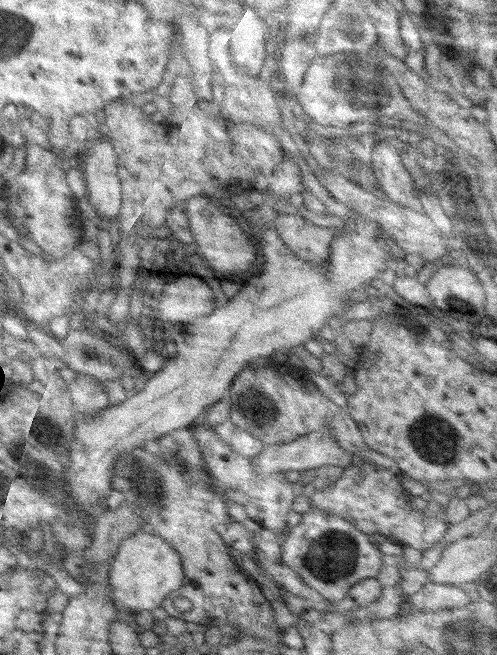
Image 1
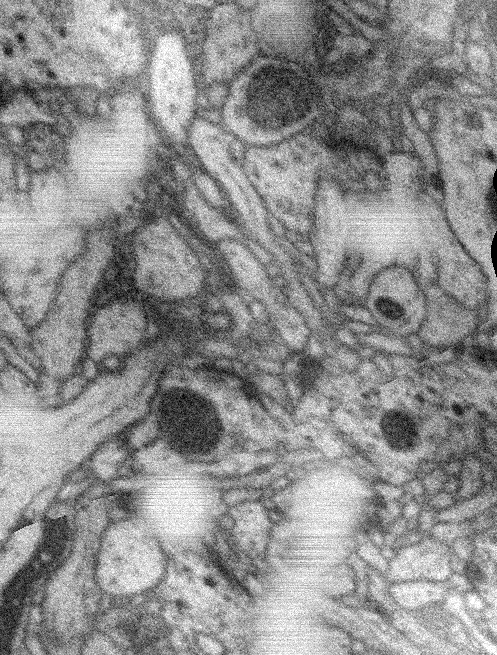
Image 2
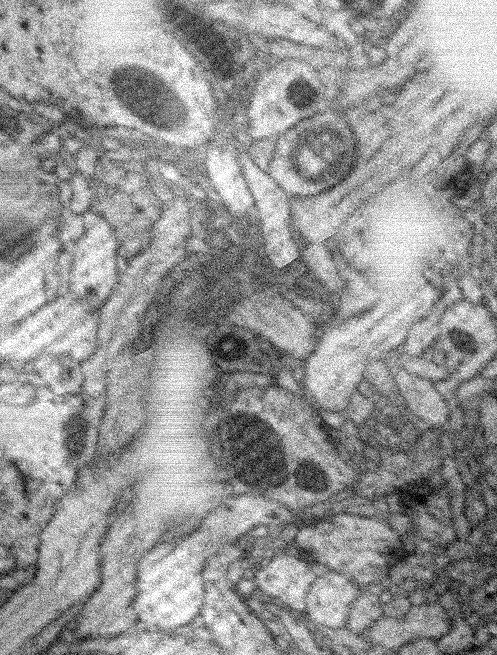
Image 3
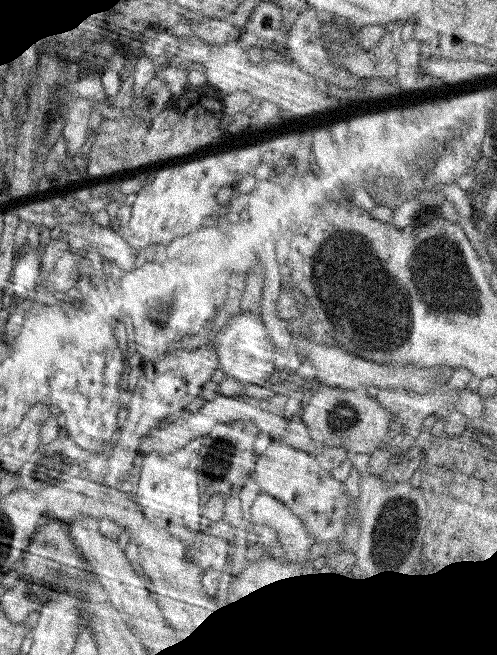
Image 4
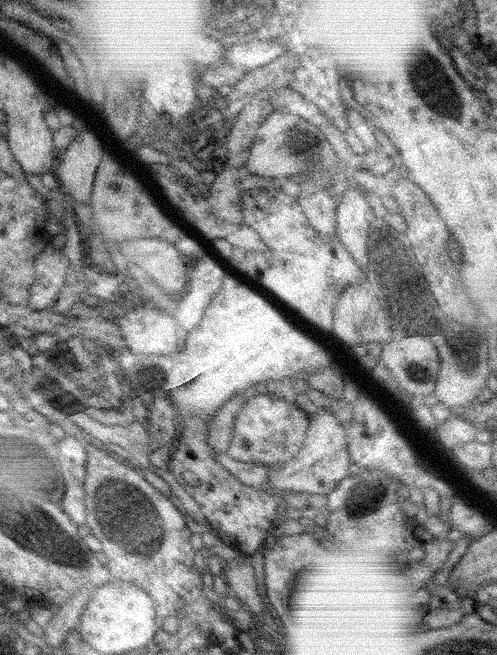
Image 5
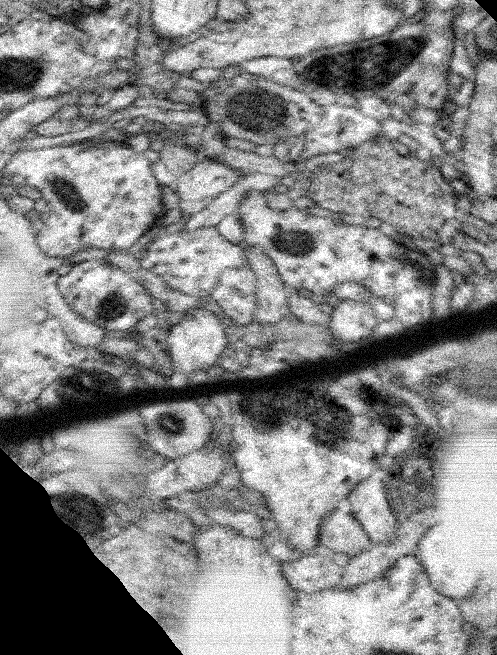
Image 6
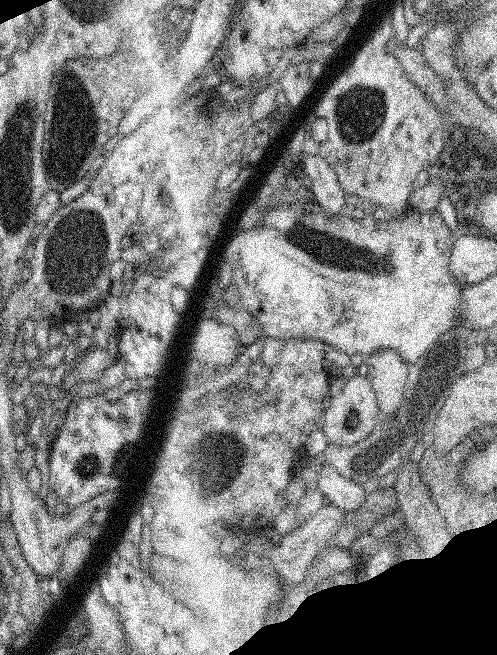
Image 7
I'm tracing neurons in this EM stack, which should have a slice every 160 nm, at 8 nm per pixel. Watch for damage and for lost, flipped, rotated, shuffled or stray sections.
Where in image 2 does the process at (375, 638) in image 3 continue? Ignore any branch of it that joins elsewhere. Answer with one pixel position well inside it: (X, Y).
(429, 561)

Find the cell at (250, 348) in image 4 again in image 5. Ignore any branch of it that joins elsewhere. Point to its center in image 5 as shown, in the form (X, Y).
(319, 466)

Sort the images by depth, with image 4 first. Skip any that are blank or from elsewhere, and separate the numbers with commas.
4, 6, 7, 5, 1, 2, 3

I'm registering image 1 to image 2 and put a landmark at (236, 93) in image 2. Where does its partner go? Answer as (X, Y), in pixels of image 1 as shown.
(309, 84)

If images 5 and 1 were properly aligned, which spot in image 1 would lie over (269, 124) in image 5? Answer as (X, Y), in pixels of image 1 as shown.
(338, 60)

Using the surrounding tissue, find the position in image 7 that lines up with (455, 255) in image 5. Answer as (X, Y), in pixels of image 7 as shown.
(479, 419)

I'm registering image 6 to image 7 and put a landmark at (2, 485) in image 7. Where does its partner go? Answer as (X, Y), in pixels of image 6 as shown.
(10, 115)

